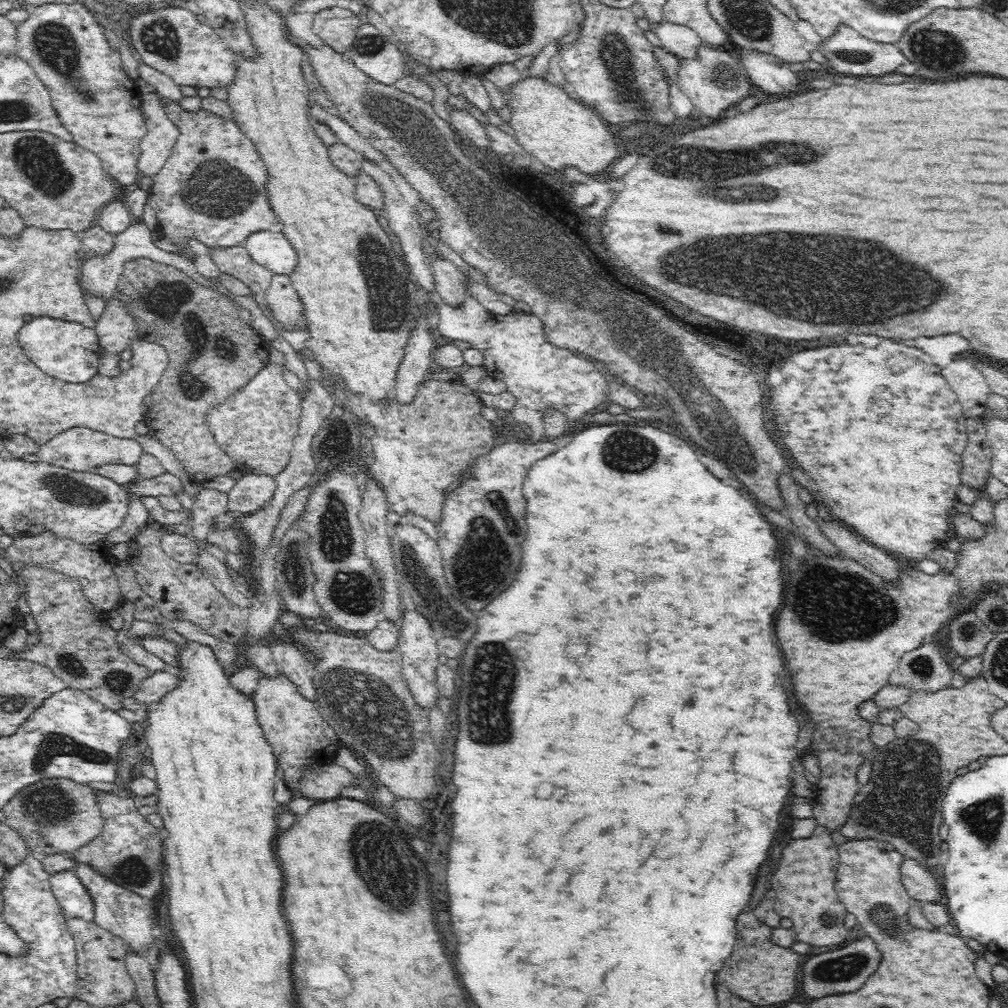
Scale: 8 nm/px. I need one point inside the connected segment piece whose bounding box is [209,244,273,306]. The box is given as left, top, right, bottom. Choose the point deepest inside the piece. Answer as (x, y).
(236, 261)

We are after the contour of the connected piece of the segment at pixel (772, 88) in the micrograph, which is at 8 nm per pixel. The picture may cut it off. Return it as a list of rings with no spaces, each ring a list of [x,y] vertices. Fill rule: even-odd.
[[[745,51],[738,58],[745,68],[748,79],[768,94],[782,94],[784,90],[798,88],[798,70],[790,68],[778,57],[760,51]],[[786,66],[786,68],[784,68]],[[784,88],[784,90],[782,90]]]

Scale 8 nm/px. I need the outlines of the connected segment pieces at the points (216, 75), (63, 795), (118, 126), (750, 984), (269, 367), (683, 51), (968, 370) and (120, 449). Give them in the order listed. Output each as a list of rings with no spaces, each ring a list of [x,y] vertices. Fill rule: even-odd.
[[[164,7],[140,13],[128,24],[132,47],[148,65],[168,75],[176,84],[202,88],[226,87],[234,82],[237,73],[237,54],[216,34],[206,22],[199,22],[196,15],[184,7]]]
[[[52,776],[16,790],[16,794],[1,809],[6,816],[5,823],[24,839],[30,851],[72,853],[92,841],[102,830],[102,812],[98,807],[100,793],[108,792],[90,788],[88,784],[80,784],[70,778]]]
[[[50,3],[30,9],[24,22],[17,25],[16,52],[33,69],[50,95],[52,106],[62,125],[73,135],[76,144],[92,152],[107,175],[111,174],[120,184],[138,183],[140,142],[146,135],[145,118],[140,108],[140,92],[135,81],[126,77],[119,53],[112,50],[106,34],[93,11],[82,4]]]
[[[752,911],[742,912],[736,920],[738,940],[730,960],[716,974],[716,982],[728,986],[728,991],[738,994],[754,1004],[770,1006],[774,1003],[788,1003],[798,988],[798,970],[802,964],[800,954],[789,947],[781,947],[771,941],[772,927],[762,922]]]
[[[268,362],[242,390],[211,408],[205,420],[222,450],[236,461],[237,473],[274,477],[288,464],[300,414],[299,390],[288,386],[284,367]]]
[[[662,22],[653,27],[655,35],[660,39],[661,48],[682,59],[693,59],[698,56],[698,49],[704,44],[703,40],[691,28]]]
[[[965,359],[950,362],[942,374],[964,406],[966,416],[978,418],[986,410],[986,403],[992,393],[984,375],[968,362],[970,361]]]
[[[72,426],[50,438],[48,442],[39,445],[38,460],[49,465],[62,467],[76,472],[90,472],[97,466],[105,464],[134,464],[143,455],[142,447],[136,439],[116,438],[109,434],[86,428]]]

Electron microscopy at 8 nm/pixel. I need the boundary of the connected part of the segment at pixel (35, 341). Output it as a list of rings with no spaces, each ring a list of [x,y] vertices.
[[[48,316],[34,317],[25,322],[17,337],[24,354],[46,374],[64,382],[82,383],[96,376],[98,336],[89,326],[73,320],[64,321]]]

